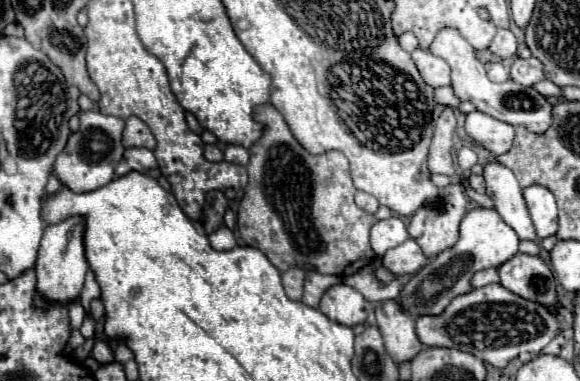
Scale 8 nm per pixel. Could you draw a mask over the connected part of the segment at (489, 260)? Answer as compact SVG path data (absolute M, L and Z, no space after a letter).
M485 207L471 209L463 217L459 231L461 231L459 241L451 249L445 249L437 257L433 257L421 271L411 275L411 279L401 289L397 303L413 319L421 315L441 315L449 305L449 301L453 301L453 297L473 291L471 287L473 273L487 267L499 267L513 255L517 255L519 237L495 209Z

